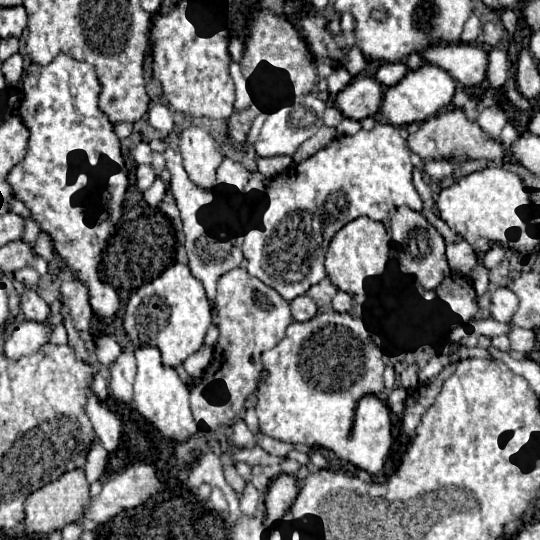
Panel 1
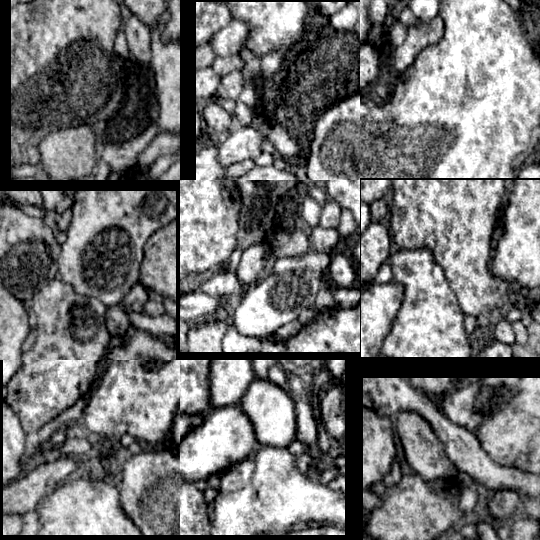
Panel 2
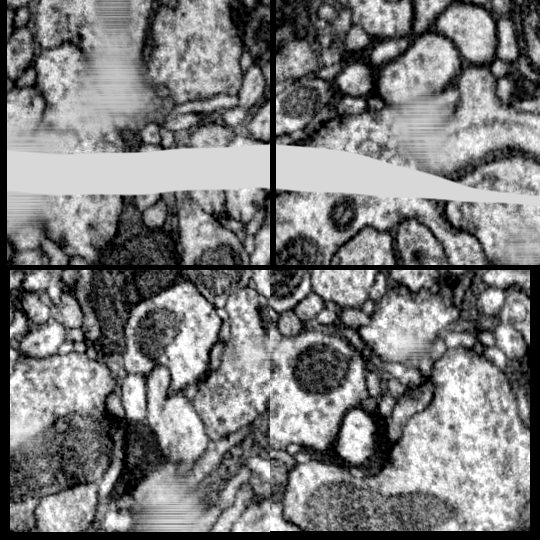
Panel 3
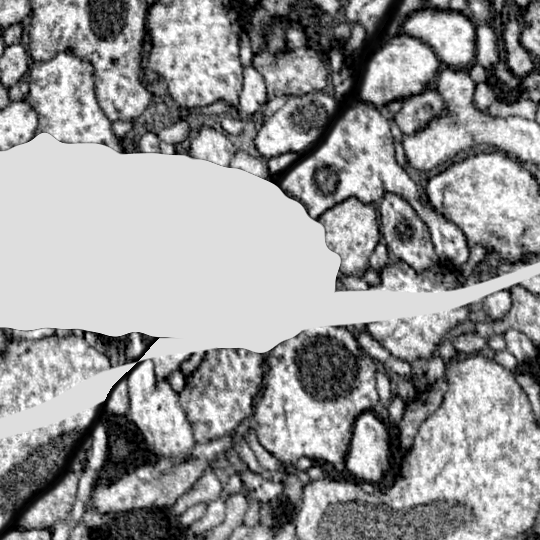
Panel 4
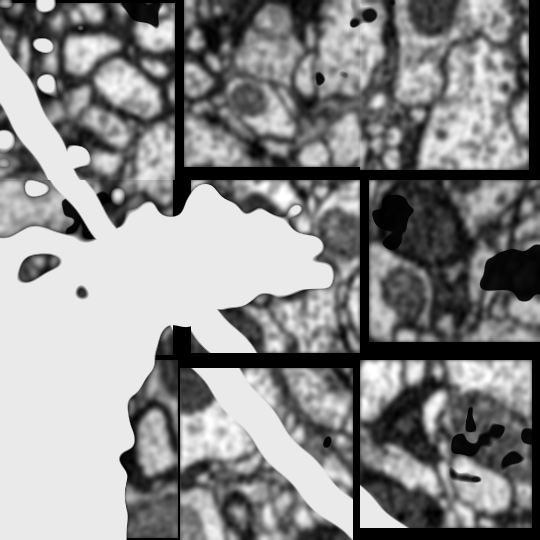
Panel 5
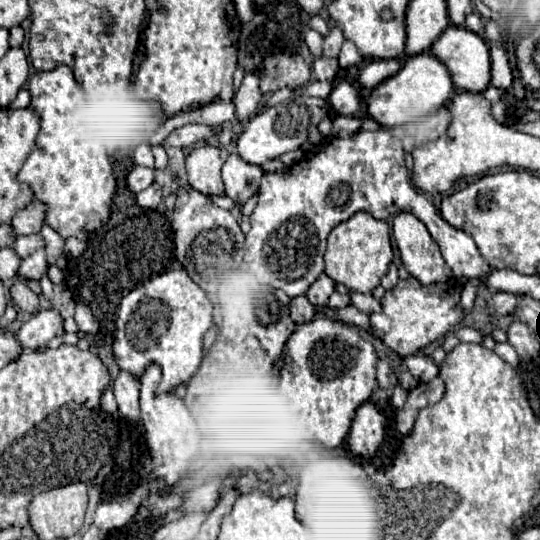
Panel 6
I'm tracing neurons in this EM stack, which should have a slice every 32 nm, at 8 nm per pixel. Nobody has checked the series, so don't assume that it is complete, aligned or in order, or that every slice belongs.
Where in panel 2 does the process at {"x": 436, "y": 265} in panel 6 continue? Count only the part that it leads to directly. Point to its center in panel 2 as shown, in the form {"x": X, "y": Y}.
{"x": 426, "y": 453}

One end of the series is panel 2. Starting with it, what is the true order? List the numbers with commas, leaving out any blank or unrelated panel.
2, 6, 3, 4, 5, 1

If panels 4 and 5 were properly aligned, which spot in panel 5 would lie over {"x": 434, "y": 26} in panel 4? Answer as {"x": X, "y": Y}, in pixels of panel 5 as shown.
{"x": 95, "y": 41}

